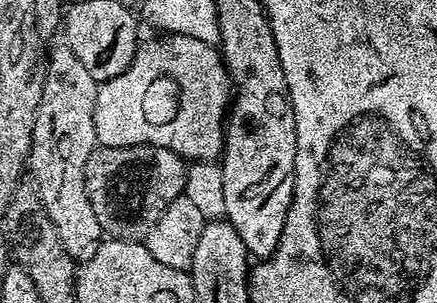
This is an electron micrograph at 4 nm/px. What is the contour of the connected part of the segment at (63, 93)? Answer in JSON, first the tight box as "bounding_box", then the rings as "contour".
{"bounding_box":[28,33,104,260],"contour":[[[65,33],[52,35],[48,40],[46,75],[32,132],[28,170],[34,173],[32,185],[44,204],[44,212],[48,212],[48,220],[52,220],[52,228],[56,228],[56,236],[60,236],[60,244],[75,260],[89,258],[104,238],[86,191],[88,156],[99,145],[94,119],[99,85],[80,64],[76,52],[72,52]]]}

